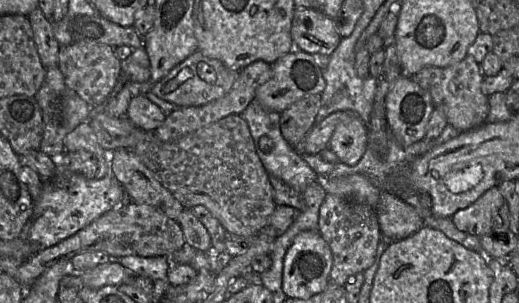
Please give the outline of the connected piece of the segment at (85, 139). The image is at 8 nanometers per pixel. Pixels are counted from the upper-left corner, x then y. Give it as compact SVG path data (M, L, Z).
M83 122L64 137L67 152L86 150L94 153L98 159L96 179L102 179L109 172L109 151L106 151L97 140L89 122Z

